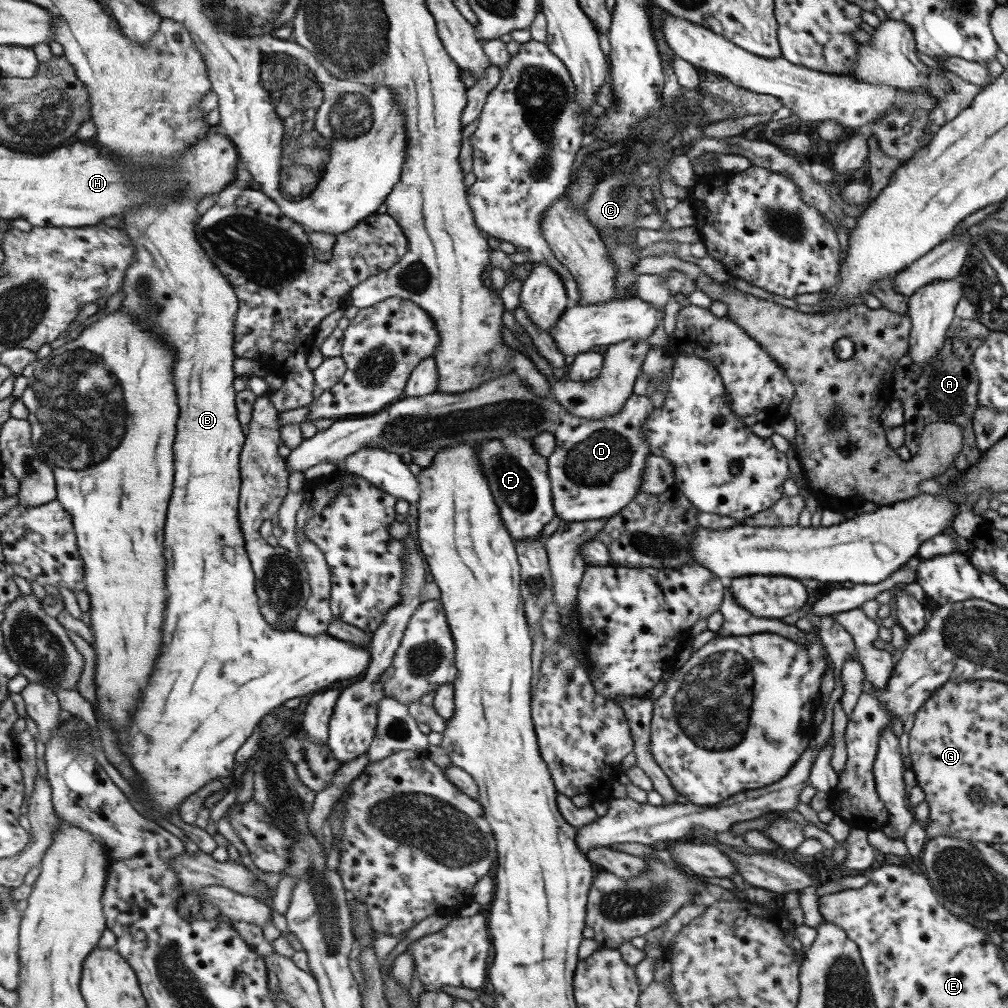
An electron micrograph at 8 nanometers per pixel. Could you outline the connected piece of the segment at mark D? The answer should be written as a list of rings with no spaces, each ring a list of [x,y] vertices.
[[[631,393],[620,408],[620,412],[602,416],[597,420],[579,418],[567,412],[561,416],[553,432],[555,441],[553,452],[546,456],[552,508],[554,515],[561,519],[561,522],[601,520],[615,516],[639,493],[642,470],[646,466],[646,458],[651,455],[642,436],[642,424],[653,407],[647,396]]]

